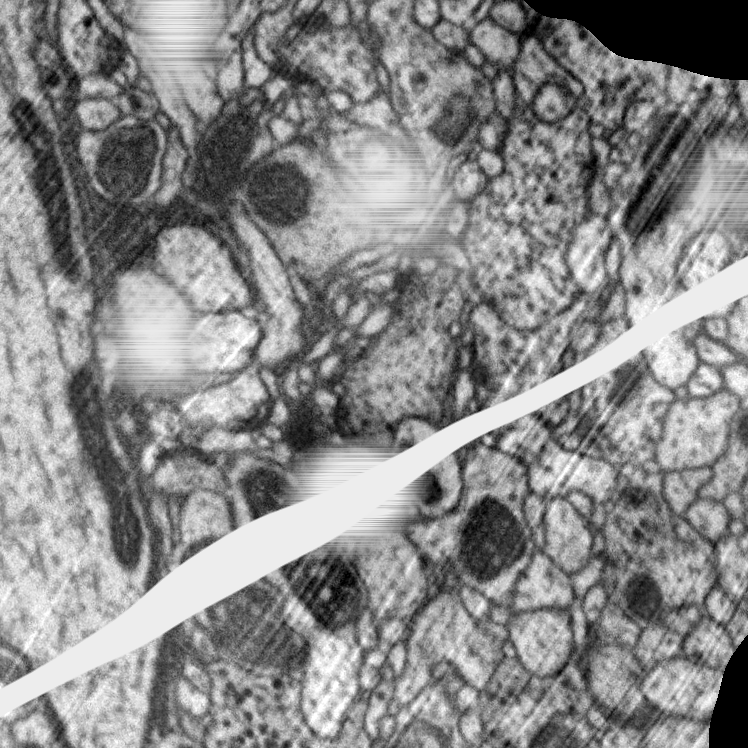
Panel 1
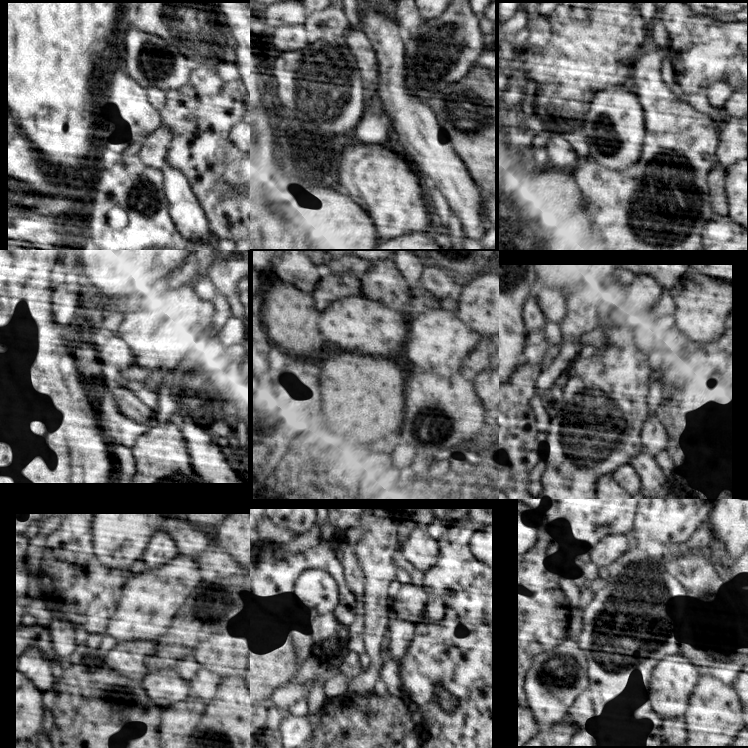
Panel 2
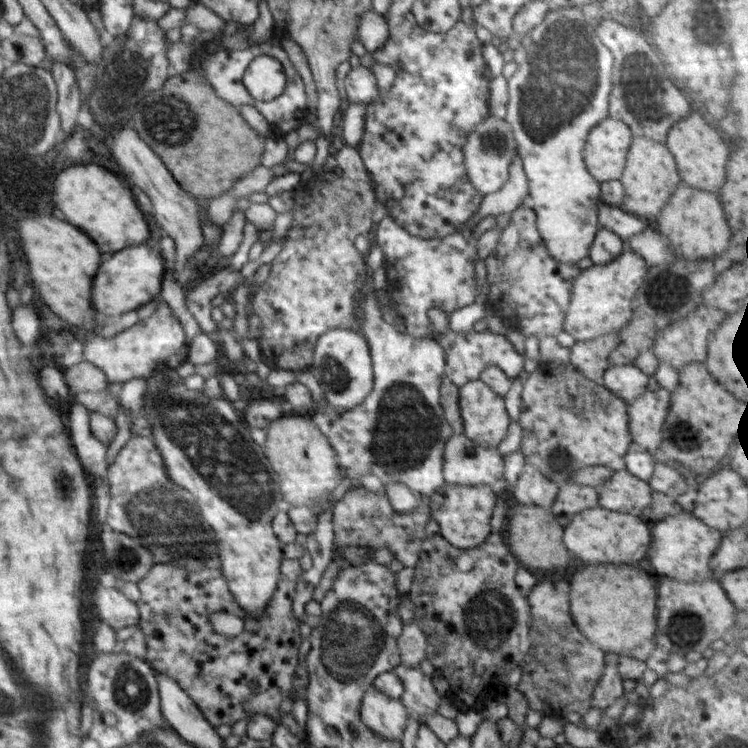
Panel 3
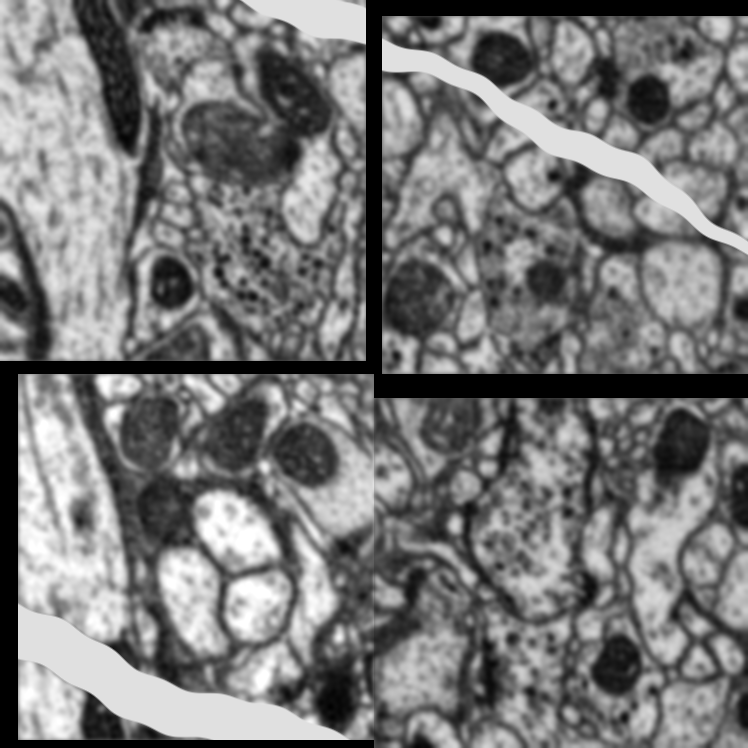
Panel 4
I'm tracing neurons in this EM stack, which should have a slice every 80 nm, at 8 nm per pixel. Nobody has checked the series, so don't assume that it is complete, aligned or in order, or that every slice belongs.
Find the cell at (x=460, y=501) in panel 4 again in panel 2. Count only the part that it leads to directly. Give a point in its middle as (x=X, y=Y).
(x=409, y=605)

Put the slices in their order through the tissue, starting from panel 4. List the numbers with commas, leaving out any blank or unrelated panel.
4, 1, 3, 2

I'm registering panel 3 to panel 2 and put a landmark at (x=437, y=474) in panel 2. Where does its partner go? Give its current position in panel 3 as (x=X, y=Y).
(x=693, y=671)

